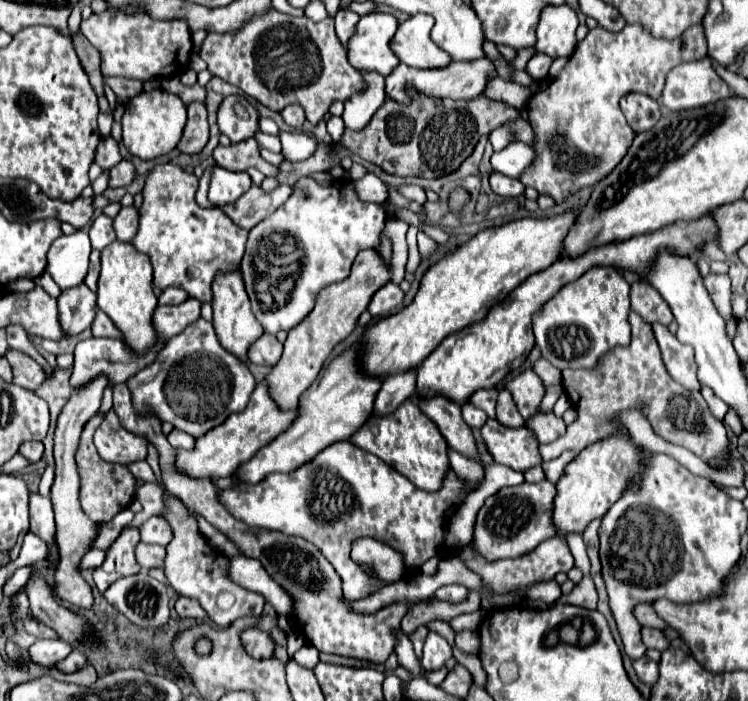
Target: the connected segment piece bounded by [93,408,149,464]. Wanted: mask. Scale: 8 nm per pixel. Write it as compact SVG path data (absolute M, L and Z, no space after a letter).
M113 408L103 416L103 422L97 428L93 440L99 456L107 462L131 464L137 460L145 460L147 456L147 438L125 430L117 420Z

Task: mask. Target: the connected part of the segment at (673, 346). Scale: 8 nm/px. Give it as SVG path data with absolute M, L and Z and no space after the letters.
M653 322L653 332L655 338L659 342L661 354L663 354L663 362L669 370L669 374L673 376L673 380L677 380L679 384L683 384L689 390L699 390L699 380L697 380L697 366L693 362L693 348L681 344L677 340L675 334L669 332L667 326Z

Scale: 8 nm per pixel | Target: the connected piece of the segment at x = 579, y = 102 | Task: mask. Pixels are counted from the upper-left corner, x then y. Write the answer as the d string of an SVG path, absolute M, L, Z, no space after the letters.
M701 24L685 30L683 36L677 40L657 40L649 36L649 32L641 32L641 28L637 26L625 26L621 32L609 32L601 26L589 30L585 40L577 46L575 54L571 56L567 66L559 72L559 76L549 84L549 88L533 94L527 104L527 114L537 134L537 142L533 146L537 150L537 160L521 174L519 180L525 186L535 188L539 194L551 196L557 204L561 204L567 196L571 196L579 188L597 184L621 162L629 144L635 138L635 132L631 130L619 108L619 98L625 96L627 92L641 92L657 100L661 98L667 74L677 64L689 60L701 60L705 56L707 56L707 44L703 38Z

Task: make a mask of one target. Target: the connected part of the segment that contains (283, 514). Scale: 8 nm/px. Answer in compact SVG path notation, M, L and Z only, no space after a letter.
M341 440L327 446L295 472L269 474L259 484L237 482L233 490L223 490L221 500L247 524L273 528L313 542L341 576L343 594L351 600L359 600L379 590L381 584L369 580L353 564L349 558L351 540L361 536L377 538L403 552L409 570L419 570L421 564L443 546L445 516L453 516L455 506L463 502L461 488L463 484L449 472L441 492L423 492L381 458L357 448L349 440Z

